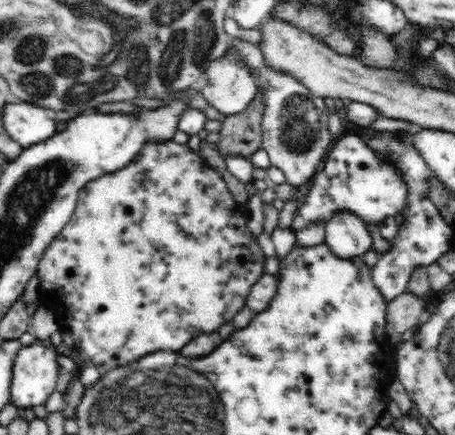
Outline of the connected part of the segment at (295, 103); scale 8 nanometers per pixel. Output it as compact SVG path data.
M231 37L229 42L232 45L232 49L244 59L246 66L258 70L257 84L264 90L263 119L261 121L261 129L263 130L262 148L268 154L270 165L282 171L286 184L294 187L294 189L299 189L301 192L302 189L308 187L310 178L314 177L318 165L322 163L322 158L326 157L330 145L336 139L329 131L328 115L332 114L332 110L327 108L322 98L313 95L296 78L293 78L293 75L282 74L281 71L274 71L269 66L266 66L265 59L258 45L244 41L239 37Z

